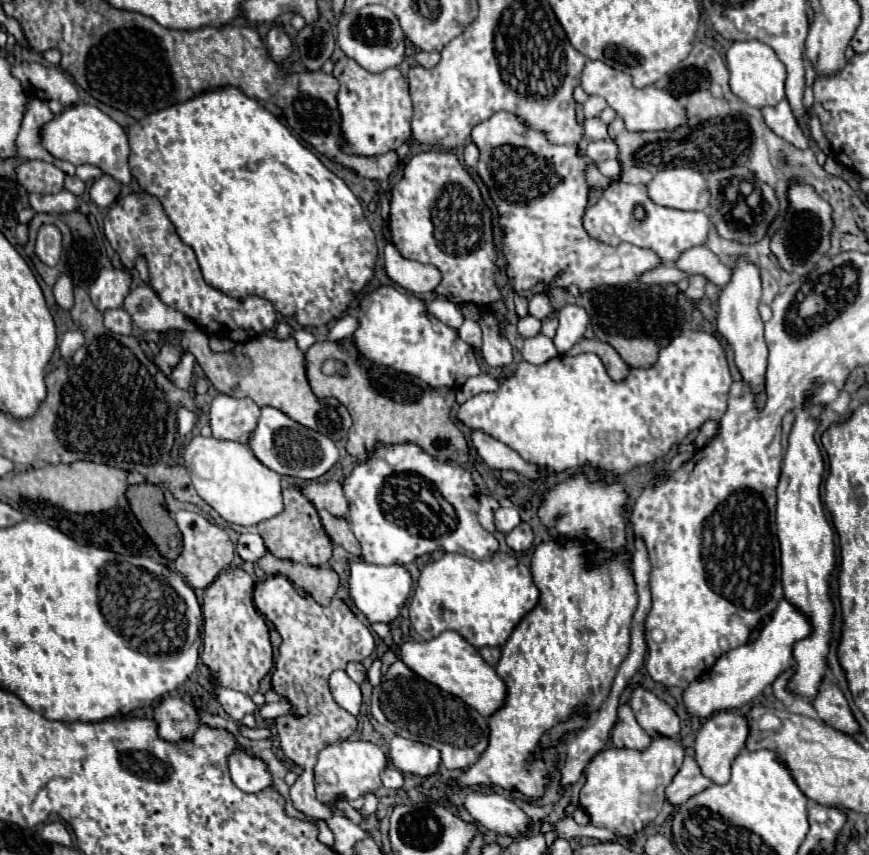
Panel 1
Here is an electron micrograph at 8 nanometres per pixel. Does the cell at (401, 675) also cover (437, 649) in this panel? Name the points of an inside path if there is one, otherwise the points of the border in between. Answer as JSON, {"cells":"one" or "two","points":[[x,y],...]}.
{"cells":"two","points":[[397,657],[400,658],[400,661],[408,669],[417,673],[426,681],[432,683],[432,685],[437,685],[442,691],[454,694],[462,699]]}

